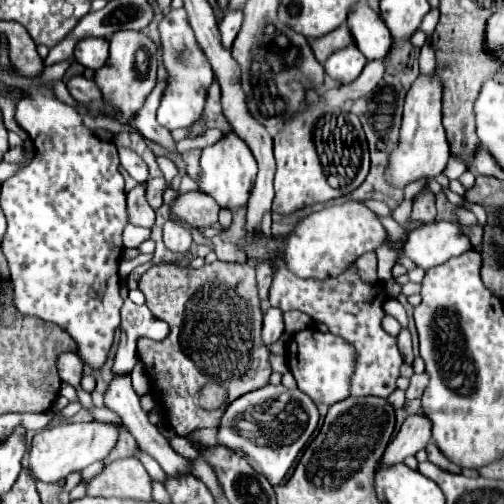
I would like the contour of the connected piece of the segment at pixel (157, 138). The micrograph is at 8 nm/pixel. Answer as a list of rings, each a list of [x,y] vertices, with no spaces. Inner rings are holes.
[[[166,80],[160,82],[160,84],[152,90],[152,94],[148,96],[144,108],[142,108],[142,110],[138,112],[138,116],[134,118],[132,126],[136,126],[148,140],[160,144],[160,146],[166,148],[168,152],[176,152],[176,144],[174,144],[170,132],[156,122],[156,108],[158,108],[158,104],[160,104],[160,96],[162,96],[164,88],[166,88]]]

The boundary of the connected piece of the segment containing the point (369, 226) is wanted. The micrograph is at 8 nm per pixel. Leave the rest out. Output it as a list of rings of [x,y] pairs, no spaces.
[[[348,200],[306,216],[288,234],[286,264],[300,278],[330,278],[338,276],[362,254],[380,248],[384,240],[386,230],[378,220],[378,214],[372,212],[362,200]]]

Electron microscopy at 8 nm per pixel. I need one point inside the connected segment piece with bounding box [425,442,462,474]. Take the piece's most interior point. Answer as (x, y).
(434, 455)

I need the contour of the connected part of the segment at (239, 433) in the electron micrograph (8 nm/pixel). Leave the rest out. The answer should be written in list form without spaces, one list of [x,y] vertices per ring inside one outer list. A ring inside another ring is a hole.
[[[282,384],[278,386],[264,386],[258,390],[252,390],[240,398],[236,398],[228,408],[226,414],[222,414],[218,424],[216,440],[218,444],[230,448],[232,452],[246,458],[246,462],[268,482],[280,484],[290,470],[292,462],[296,460],[300,448],[306,444],[306,440],[312,436],[312,432],[318,426],[318,408],[316,404],[304,394],[302,390],[294,388],[288,390]]]

